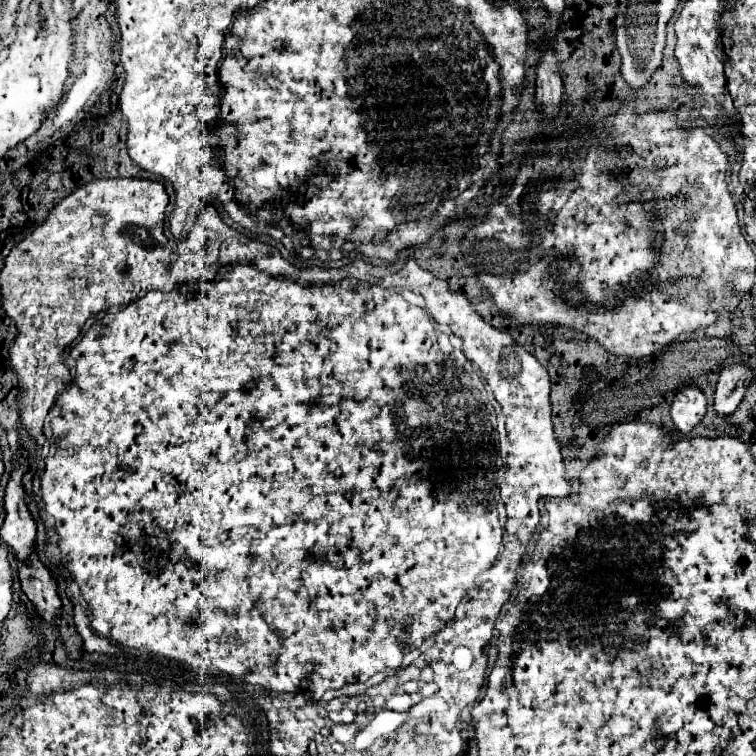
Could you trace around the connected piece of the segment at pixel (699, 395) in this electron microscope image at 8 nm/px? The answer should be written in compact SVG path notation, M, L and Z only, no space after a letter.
M686 386L676 394L672 404L672 422L678 432L690 432L706 414L706 396L698 386Z

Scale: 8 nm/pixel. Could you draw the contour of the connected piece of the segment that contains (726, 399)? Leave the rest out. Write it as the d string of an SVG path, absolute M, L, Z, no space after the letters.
M746 362L724 366L720 370L720 380L716 386L716 398L714 398L716 412L722 416L732 414L742 402L744 392L750 386L752 378L754 378L754 372Z

